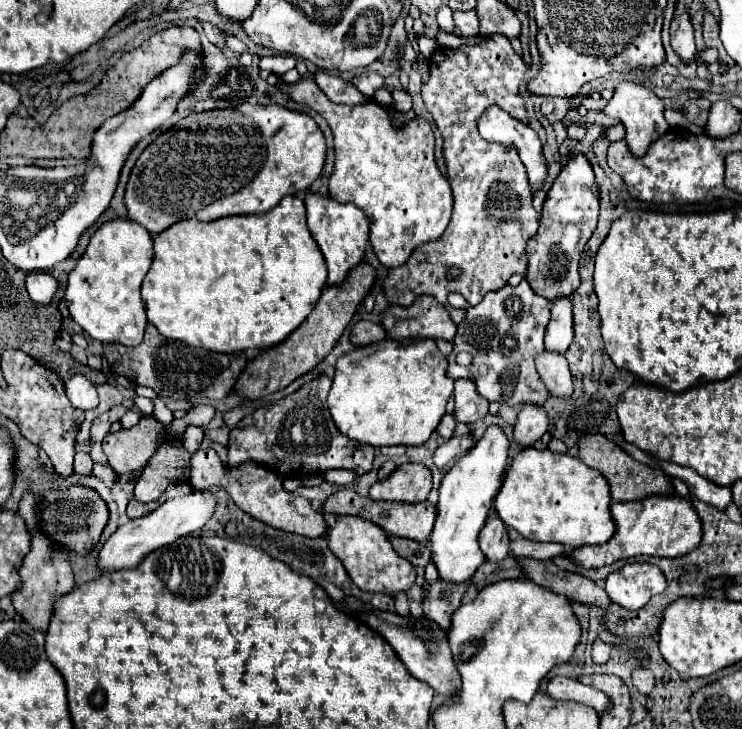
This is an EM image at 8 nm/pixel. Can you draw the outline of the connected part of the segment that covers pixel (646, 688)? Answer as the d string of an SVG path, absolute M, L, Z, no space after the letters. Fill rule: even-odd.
M639 667L639 669L633 671L633 685L637 687L639 693L649 695L653 691L653 687L655 687L655 677L653 677L651 671Z

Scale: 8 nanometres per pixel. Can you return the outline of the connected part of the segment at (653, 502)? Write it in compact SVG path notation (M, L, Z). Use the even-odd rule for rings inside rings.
M677 495L671 497L647 497L643 501L631 503L611 503L611 517L615 521L615 535L605 545L589 545L585 549L573 549L567 557L583 567L597 569L611 565L617 559L629 559L637 555L657 555L657 557L681 557L699 545L701 541L701 521L693 511L695 507Z

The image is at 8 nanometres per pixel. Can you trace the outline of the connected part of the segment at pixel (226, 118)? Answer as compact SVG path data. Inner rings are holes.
M241 103L235 109L213 109L193 113L163 131L139 155L131 169L125 207L131 221L143 225L157 235L183 219L199 219L203 223L229 215L253 215L273 209L285 195L307 191L321 175L325 163L325 139L315 121L303 113L293 113L279 105Z

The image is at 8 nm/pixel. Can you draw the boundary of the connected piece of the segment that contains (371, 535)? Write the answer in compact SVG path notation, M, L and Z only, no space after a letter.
M337 517L337 523L329 529L327 537L329 537L329 549L333 551L335 557L341 559L349 577L359 589L367 593L395 595L399 591L409 591L411 585L415 583L417 577L415 567L391 549L387 535L375 523L363 521L359 517Z

